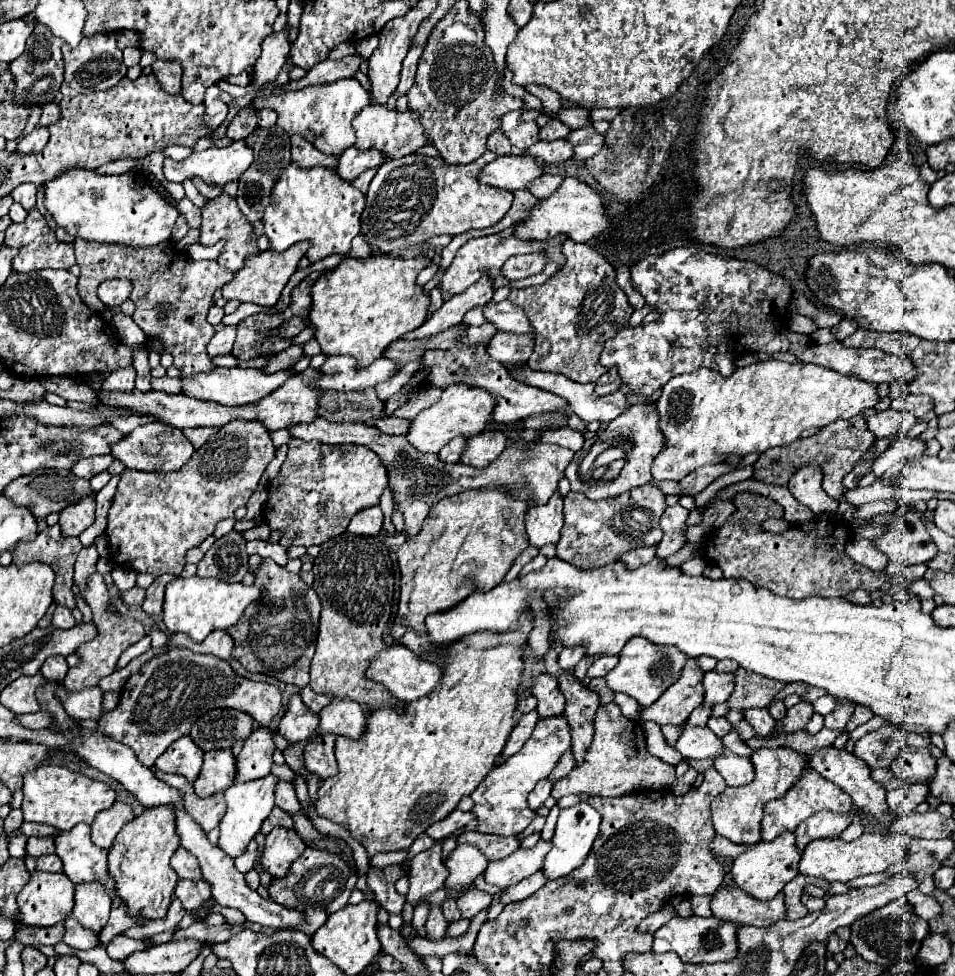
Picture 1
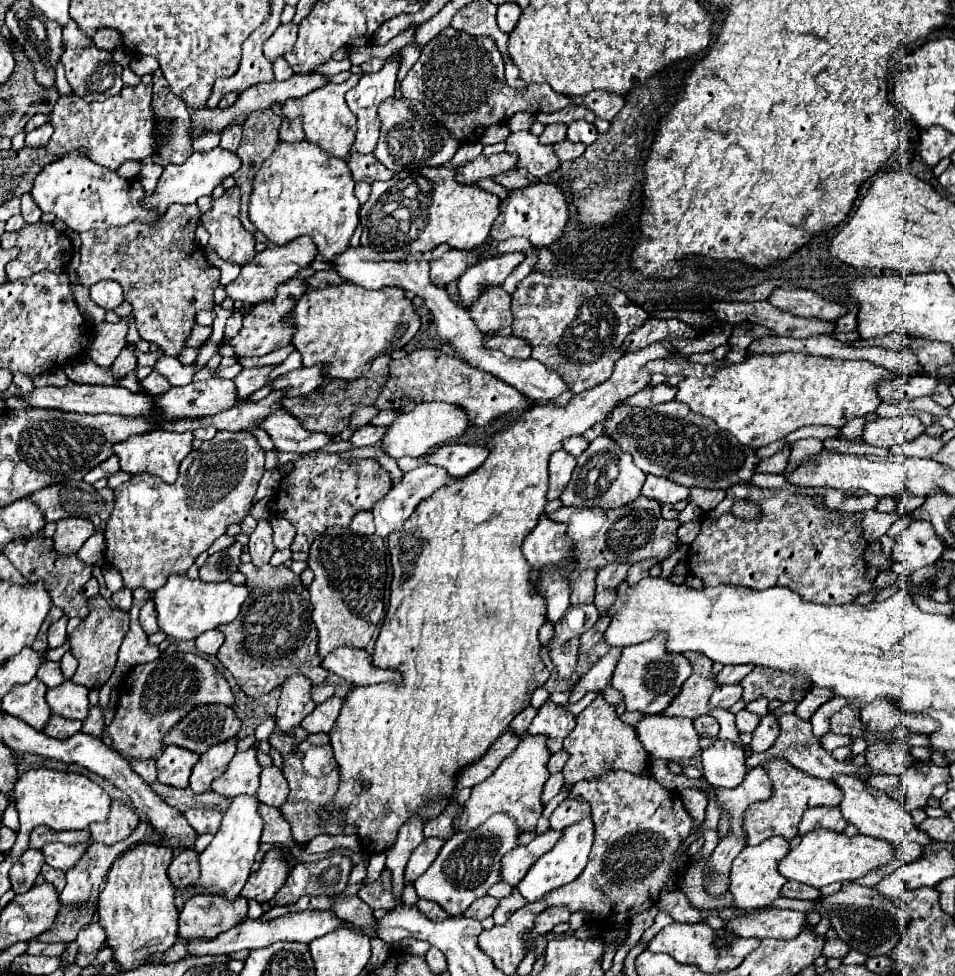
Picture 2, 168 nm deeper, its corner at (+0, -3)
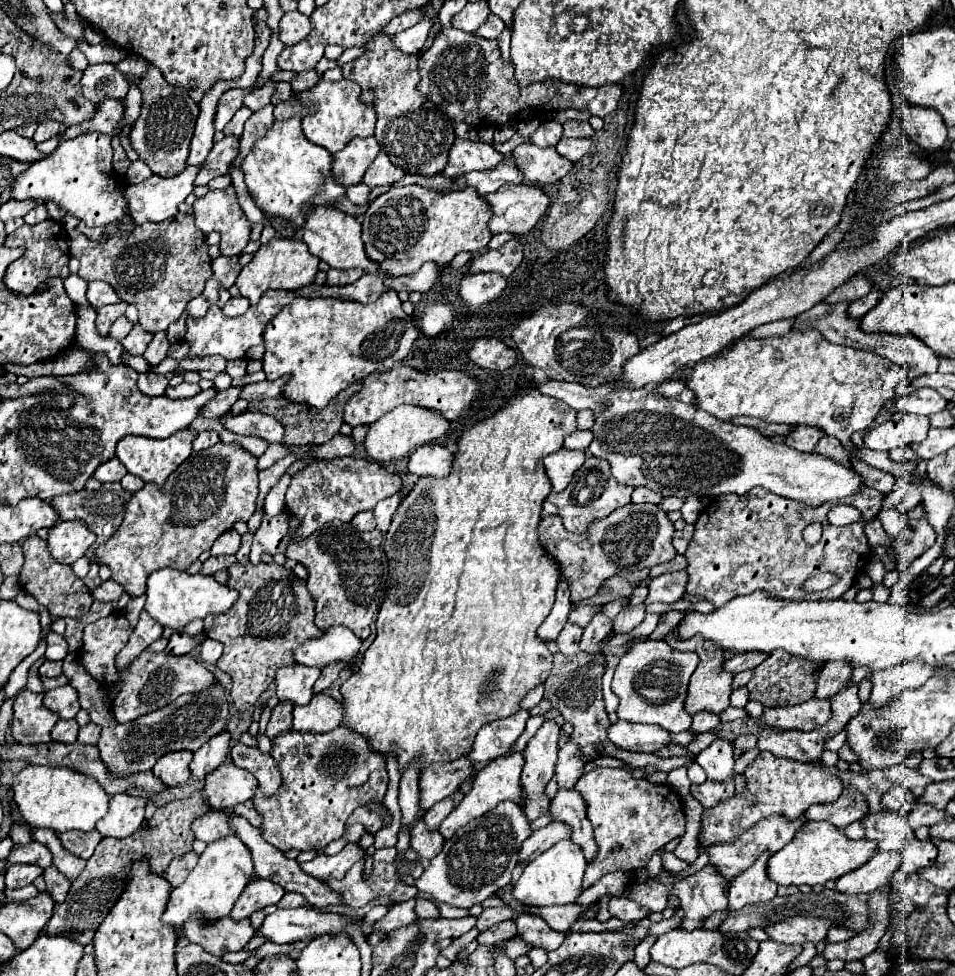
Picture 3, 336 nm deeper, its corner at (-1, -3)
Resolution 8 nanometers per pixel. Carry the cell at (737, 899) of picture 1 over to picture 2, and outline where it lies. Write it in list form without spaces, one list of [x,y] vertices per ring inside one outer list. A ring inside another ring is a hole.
[[[764,909],[750,917],[738,917],[726,923],[726,929],[740,937],[774,937],[774,939],[794,939],[806,927],[806,913],[802,911],[782,911],[782,909]]]

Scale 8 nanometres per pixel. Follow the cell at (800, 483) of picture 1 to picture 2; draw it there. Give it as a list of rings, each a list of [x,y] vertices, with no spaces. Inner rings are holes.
[[[800,439],[790,445],[790,459],[810,459],[810,455],[816,455],[822,447],[824,443],[818,439]]]

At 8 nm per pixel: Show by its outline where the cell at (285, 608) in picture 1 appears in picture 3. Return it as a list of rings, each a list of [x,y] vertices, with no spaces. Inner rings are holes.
[[[235,563],[229,567],[227,585],[239,591],[239,599],[225,615],[205,619],[205,635],[225,645],[217,667],[233,679],[233,705],[247,711],[275,681],[279,667],[295,665],[295,647],[301,647],[307,639],[317,639],[323,631],[315,627],[315,599],[309,595],[305,581],[277,563]]]

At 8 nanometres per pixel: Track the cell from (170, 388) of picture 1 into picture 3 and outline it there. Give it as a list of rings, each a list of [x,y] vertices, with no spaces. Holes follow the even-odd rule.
[[[155,371],[141,373],[139,379],[137,379],[137,387],[139,387],[139,391],[143,391],[143,393],[149,395],[149,397],[153,397],[153,395],[165,395],[167,385],[169,385],[169,381],[165,379],[165,375],[155,373]]]

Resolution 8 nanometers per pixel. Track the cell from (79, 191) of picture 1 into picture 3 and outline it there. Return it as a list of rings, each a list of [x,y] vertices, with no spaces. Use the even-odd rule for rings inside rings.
[[[87,133],[61,143],[49,157],[35,161],[21,173],[13,185],[13,199],[43,199],[55,203],[61,211],[77,217],[87,227],[103,227],[121,221],[127,215],[123,199],[125,177],[119,177],[111,165],[111,137],[103,133]]]

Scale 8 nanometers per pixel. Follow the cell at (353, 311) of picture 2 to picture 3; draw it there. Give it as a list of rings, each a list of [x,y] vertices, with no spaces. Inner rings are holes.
[[[387,291],[375,303],[367,305],[333,297],[299,297],[283,307],[263,331],[267,347],[263,371],[267,379],[293,375],[283,395],[321,409],[353,381],[361,381],[373,371],[385,371],[403,361],[417,335],[419,331],[401,309],[395,291]]]

